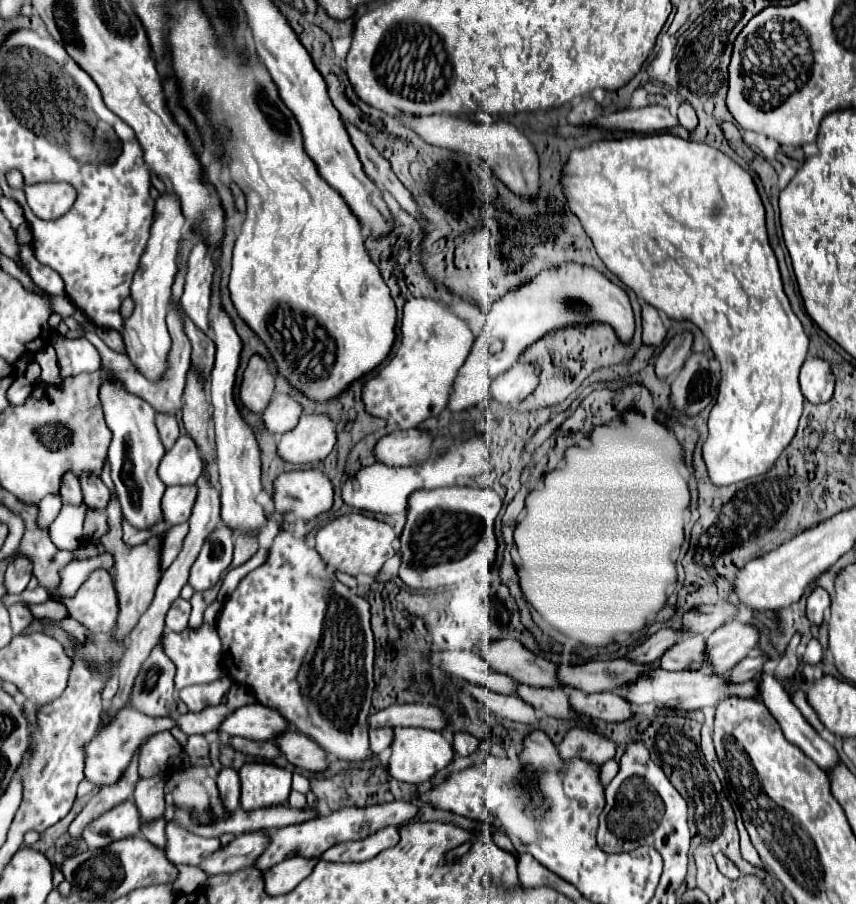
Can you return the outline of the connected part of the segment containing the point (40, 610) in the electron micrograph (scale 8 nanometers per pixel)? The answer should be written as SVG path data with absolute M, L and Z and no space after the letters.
M53 599L47 601L47 603L41 603L41 605L33 605L31 611L33 611L33 617L49 617L49 619L65 619L65 617L69 617L65 605L57 603Z

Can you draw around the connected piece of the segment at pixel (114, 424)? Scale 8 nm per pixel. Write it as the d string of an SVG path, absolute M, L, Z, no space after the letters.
M105 373L107 377L103 379L103 385L99 389L99 399L103 405L107 427L113 433L107 455L111 461L111 477L117 489L117 497L123 507L123 517L135 529L153 529L159 521L163 521L161 499L165 493L165 485L157 475L159 461L163 459L165 449L155 427L155 409L141 397L129 393L115 373Z

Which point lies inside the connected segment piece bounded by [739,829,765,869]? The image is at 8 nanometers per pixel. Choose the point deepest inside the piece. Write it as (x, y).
(747, 850)

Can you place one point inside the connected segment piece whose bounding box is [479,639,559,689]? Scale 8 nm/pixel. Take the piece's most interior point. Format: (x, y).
(508, 656)

